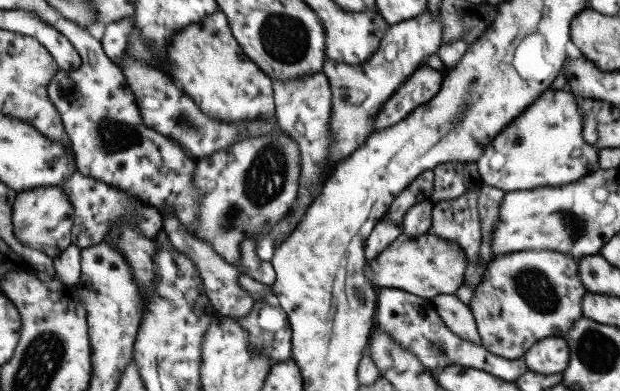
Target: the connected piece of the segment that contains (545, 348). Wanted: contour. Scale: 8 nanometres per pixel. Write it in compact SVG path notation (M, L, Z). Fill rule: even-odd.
M544 338L531 345L522 357L526 369L542 375L561 373L568 364L569 351L564 338Z

